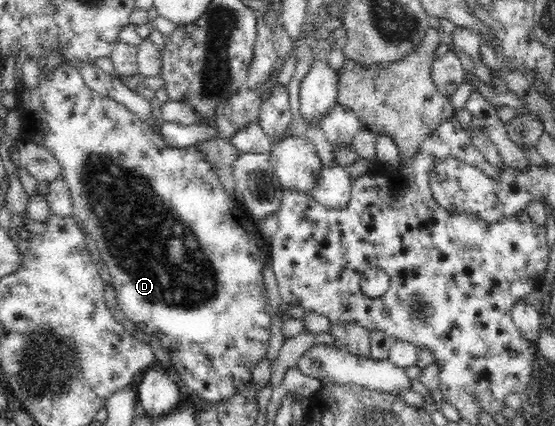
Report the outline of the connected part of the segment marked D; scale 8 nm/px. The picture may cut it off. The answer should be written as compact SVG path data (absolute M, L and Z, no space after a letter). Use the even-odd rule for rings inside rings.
M63 62L52 72L42 69L39 86L30 90L24 87L18 98L18 111L21 115L21 139L24 142L36 142L44 146L61 164L61 176L71 192L73 218L91 235L107 265L116 292L117 312L121 319L128 319L138 326L138 330L150 334L160 334L161 345L168 351L172 364L176 368L185 386L192 389L192 398L199 406L209 407L218 401L234 396L238 390L251 382L252 369L266 355L270 325L276 312L266 294L262 270L270 258L269 241L258 231L256 222L243 208L243 204L232 199L224 190L218 175L196 146L178 149L169 146L160 134L146 122L142 122L134 113L120 102L103 97L91 90L83 80L78 69Z

